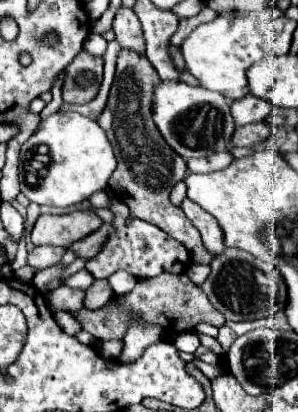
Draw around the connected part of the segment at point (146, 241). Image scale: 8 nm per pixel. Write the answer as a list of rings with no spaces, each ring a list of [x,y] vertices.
[[[111,198],[109,210],[113,212],[113,222],[111,222],[113,232],[105,240],[101,252],[95,258],[87,260],[87,264],[85,264],[85,270],[91,272],[95,278],[109,278],[111,274],[115,274],[119,270],[127,270],[135,278],[153,278],[153,276],[159,276],[163,272],[181,274],[189,268],[191,256],[185,250],[185,246],[179,244],[177,240],[173,240],[161,228],[133,218],[129,214],[127,206],[117,198]]]

